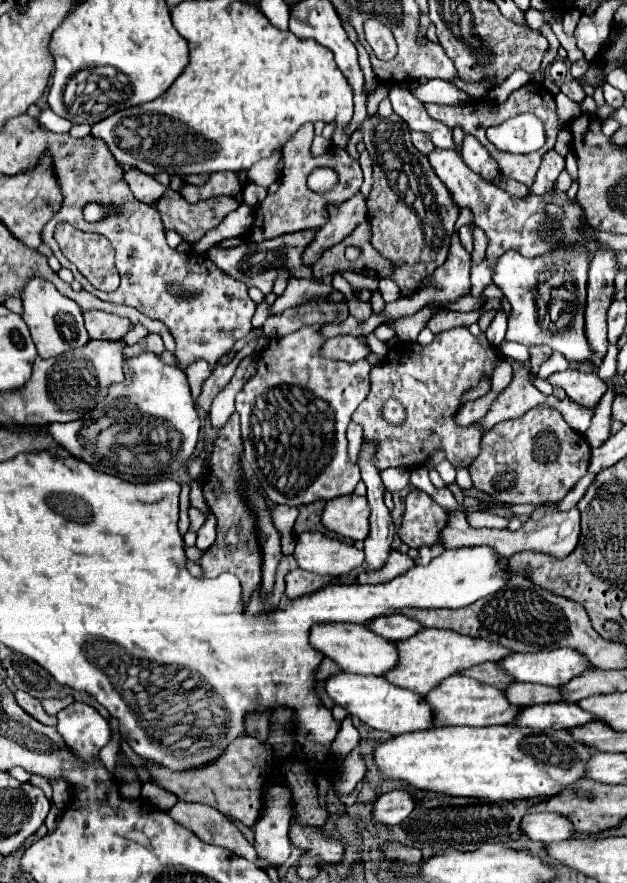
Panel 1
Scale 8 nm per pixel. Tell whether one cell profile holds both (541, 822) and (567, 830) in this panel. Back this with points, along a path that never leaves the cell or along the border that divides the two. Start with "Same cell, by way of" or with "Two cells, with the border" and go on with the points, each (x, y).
Same cell, by way of (554, 823)

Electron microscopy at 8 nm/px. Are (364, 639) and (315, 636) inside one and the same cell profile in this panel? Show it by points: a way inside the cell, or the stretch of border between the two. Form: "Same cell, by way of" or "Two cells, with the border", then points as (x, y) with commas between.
Same cell, by way of (341, 638)

